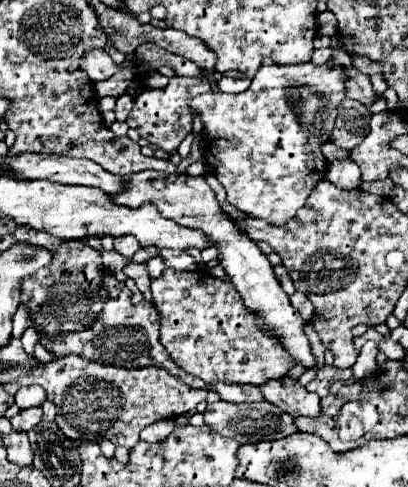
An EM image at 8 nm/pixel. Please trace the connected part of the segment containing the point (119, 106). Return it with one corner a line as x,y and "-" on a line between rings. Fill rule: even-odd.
126,92
126,94
122,94
118,100
116,100
116,108
114,108
114,112
116,112
116,120
126,120
126,116
128,116
128,112
132,110
132,96

